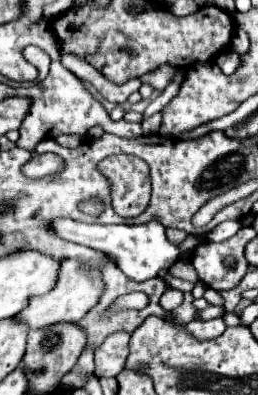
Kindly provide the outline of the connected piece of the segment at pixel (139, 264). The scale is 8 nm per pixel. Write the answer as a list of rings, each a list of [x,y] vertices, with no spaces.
[[[58,219],[54,221],[54,231],[58,233],[58,237],[66,241],[74,241],[80,245],[88,245],[92,249],[106,251],[110,257],[116,259],[118,267],[134,281],[152,279],[162,269],[170,269],[180,259],[178,245],[168,241],[166,231],[162,225],[158,225],[158,221],[150,221],[146,225],[122,227],[122,225],[88,225],[72,219]]]

